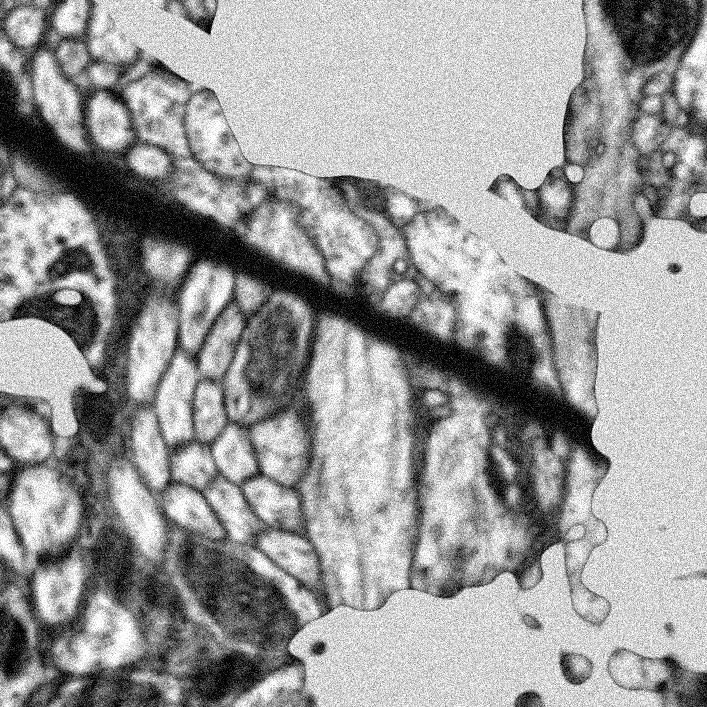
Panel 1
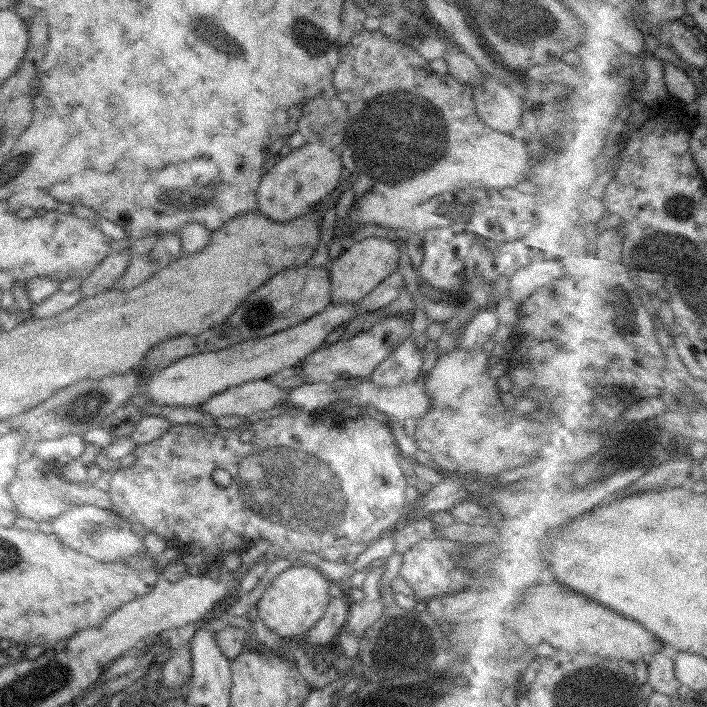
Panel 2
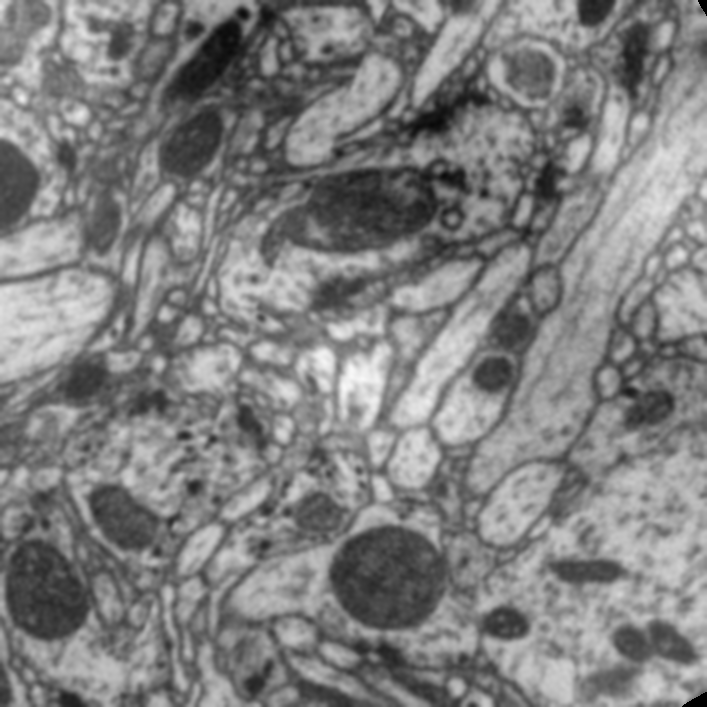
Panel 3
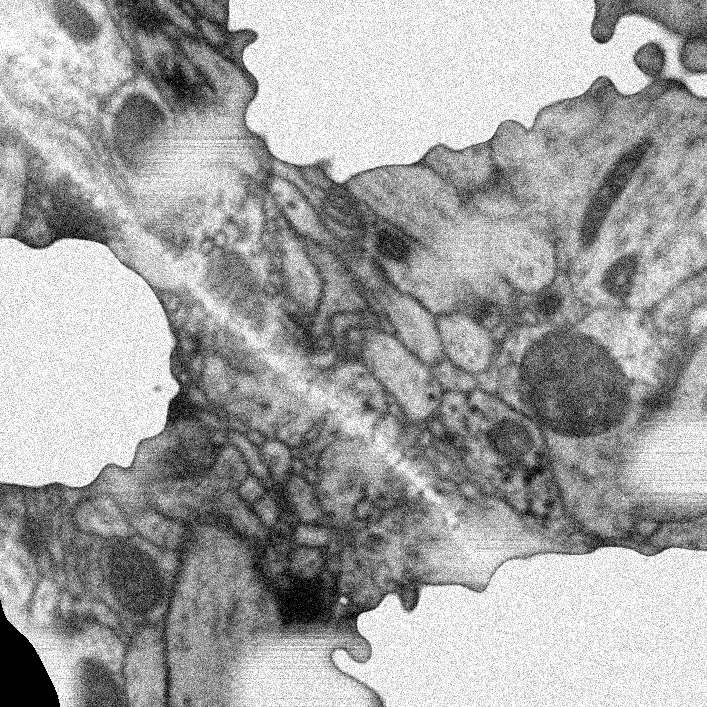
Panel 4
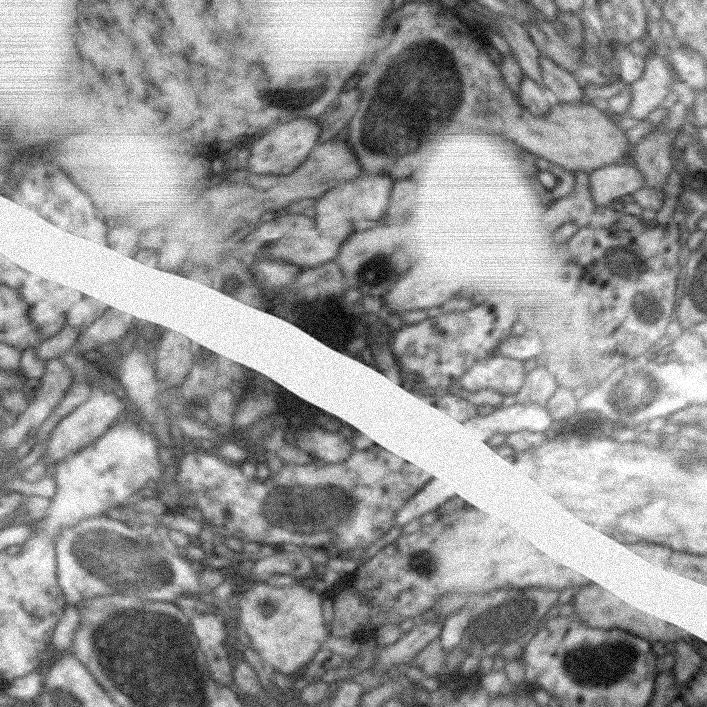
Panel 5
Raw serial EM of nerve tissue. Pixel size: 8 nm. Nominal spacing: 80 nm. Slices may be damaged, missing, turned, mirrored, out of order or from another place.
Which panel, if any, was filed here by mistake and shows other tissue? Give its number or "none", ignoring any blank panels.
1

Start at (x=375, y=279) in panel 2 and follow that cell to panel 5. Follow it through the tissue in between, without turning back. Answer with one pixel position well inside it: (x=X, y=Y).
(x=358, y=200)

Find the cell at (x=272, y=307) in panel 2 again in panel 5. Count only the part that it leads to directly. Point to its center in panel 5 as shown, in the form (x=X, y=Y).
(x=311, y=241)

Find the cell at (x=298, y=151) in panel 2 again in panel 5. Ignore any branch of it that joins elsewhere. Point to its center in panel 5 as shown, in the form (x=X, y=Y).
(x=280, y=150)

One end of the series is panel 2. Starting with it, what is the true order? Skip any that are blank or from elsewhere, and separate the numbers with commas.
2, 3, 4, 5

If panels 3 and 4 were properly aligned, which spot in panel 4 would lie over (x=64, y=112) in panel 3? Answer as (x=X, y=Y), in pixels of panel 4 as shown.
(x=35, y=620)

